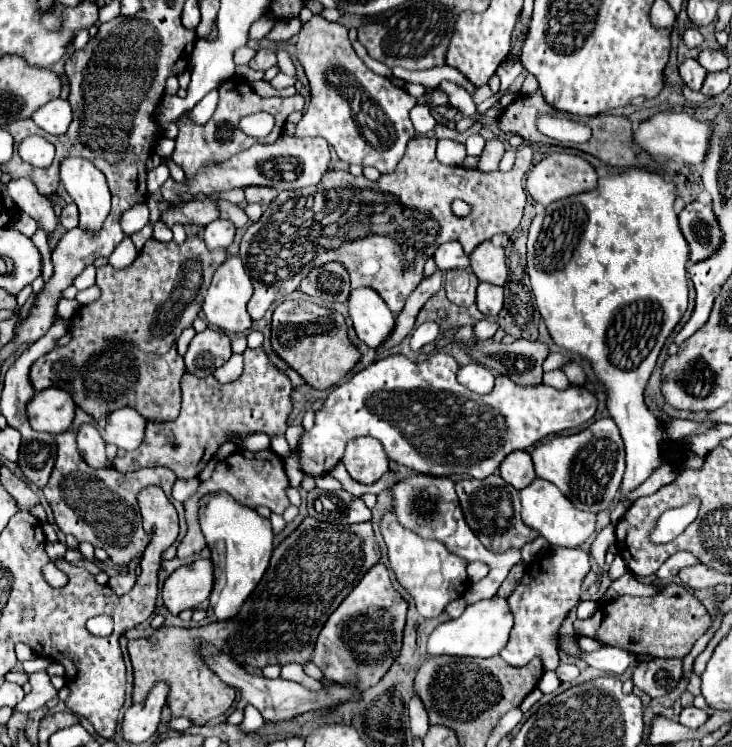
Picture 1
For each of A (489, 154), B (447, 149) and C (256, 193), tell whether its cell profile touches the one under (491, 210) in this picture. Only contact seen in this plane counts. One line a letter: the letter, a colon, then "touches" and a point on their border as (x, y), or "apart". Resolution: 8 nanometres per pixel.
A: touches (485, 172)
B: touches (439, 160)
C: touches (272, 200)

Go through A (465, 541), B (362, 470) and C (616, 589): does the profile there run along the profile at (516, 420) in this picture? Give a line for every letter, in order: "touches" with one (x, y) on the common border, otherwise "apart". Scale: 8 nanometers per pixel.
A: touches (432, 475)
B: touches (369, 436)
C: apart

